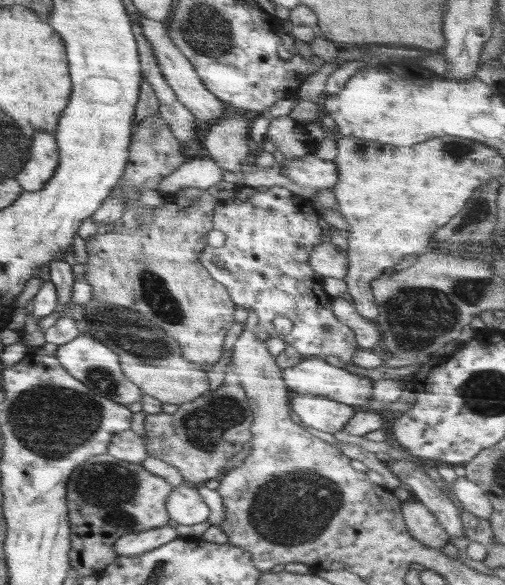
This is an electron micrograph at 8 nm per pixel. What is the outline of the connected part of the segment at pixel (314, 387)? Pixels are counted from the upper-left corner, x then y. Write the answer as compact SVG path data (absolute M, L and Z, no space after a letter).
M318 356L302 358L300 363L282 369L281 377L292 395L322 396L354 408L367 407L368 400L372 398L372 387L374 387L374 381L370 378L336 367L331 360Z

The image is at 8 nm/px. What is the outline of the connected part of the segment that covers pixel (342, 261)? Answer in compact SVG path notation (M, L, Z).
M323 241L322 244L316 244L310 252L310 267L323 278L345 278L349 261L346 253L338 249L333 243Z

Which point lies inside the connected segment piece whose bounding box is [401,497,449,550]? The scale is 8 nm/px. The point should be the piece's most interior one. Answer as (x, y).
(421, 523)

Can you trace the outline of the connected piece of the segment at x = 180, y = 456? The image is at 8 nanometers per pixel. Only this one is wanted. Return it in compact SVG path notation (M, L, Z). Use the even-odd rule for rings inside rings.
M228 379L218 389L179 406L174 414L149 414L144 420L144 444L147 456L154 456L178 469L183 481L194 484L219 479L228 460L252 440L250 432L253 410L246 391L234 379Z

